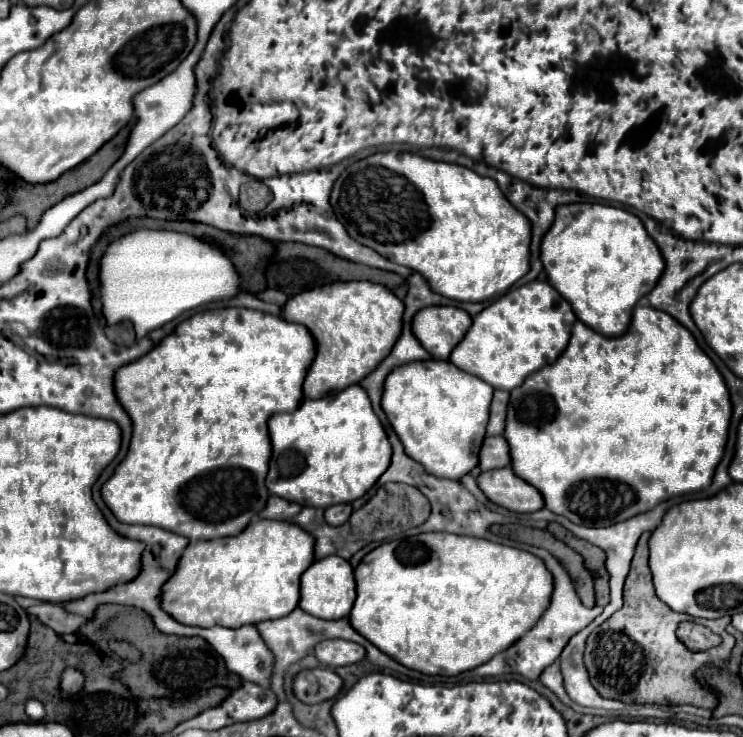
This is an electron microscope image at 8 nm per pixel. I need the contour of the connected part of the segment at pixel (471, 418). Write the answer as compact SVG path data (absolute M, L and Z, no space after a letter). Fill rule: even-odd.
M414 361L388 375L382 409L414 461L422 463L436 477L460 481L480 461L478 453L486 437L484 425L488 425L492 393L494 389L488 383L456 369L448 361Z

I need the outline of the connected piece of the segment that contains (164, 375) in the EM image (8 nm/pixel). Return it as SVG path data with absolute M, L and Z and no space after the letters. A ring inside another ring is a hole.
M224 307L224 309L208 309L192 315L190 319L182 321L168 337L164 337L148 355L140 357L134 363L128 363L118 369L114 375L114 389L116 397L134 421L134 433L132 443L126 459L118 465L116 473L102 485L102 499L110 507L110 511L116 515L118 521L124 523L140 523L140 525L156 525L162 529L168 529L176 535L182 535L190 541L198 539L216 539L216 537L230 537L232 533L240 533L244 525L250 525L256 521L266 507L270 493L266 487L266 473L268 473L268 461L272 457L270 437L268 437L268 419L276 413L290 413L296 411L304 399L302 383L310 369L312 357L316 355L316 343L312 333L304 325L290 323L282 317L244 309L244 307Z

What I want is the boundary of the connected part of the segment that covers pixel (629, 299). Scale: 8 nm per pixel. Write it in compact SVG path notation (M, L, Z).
M598 203L560 205L550 231L542 239L540 259L548 273L548 283L566 297L576 317L606 337L618 337L628 329L634 305L656 287L660 273L664 273L660 249L656 249L656 243L648 237L642 221L620 207Z

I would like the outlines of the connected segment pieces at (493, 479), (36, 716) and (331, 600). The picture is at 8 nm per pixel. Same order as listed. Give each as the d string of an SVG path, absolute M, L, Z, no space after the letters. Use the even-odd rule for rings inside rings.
M512 467L486 471L478 477L480 489L500 507L516 513L534 513L544 507L544 497L536 487L520 479Z
M30 697L28 701L26 701L26 713L28 713L28 717L32 719L32 721L42 721L42 717L44 717L44 705L38 701L38 699L34 699L34 697Z
M324 557L314 561L304 575L300 585L300 609L312 613L320 619L340 619L348 617L356 599L356 585L354 585L354 571L352 565L342 557Z

